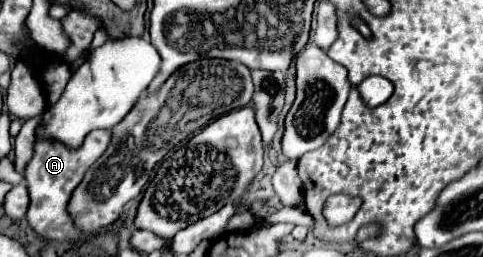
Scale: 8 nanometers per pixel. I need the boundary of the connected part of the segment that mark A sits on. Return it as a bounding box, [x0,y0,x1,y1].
[23,129,111,241]

